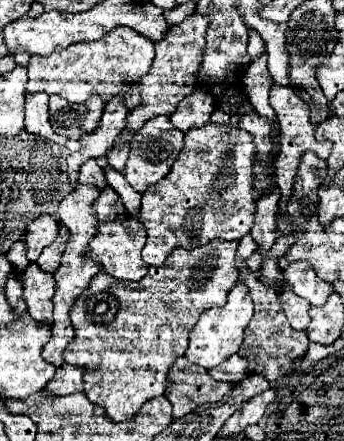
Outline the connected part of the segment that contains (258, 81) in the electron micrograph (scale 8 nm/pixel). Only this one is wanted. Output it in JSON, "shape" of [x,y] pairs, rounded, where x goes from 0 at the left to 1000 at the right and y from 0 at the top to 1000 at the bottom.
{"shape":[[[765,122],[735,145],[724,145],[724,154],[706,172],[706,204],[712,204],[730,240],[776,272],[799,272],[799,254],[782,240],[788,190],[794,190],[794,177],[788,177],[788,168],[776,168],[776,127]]]}

